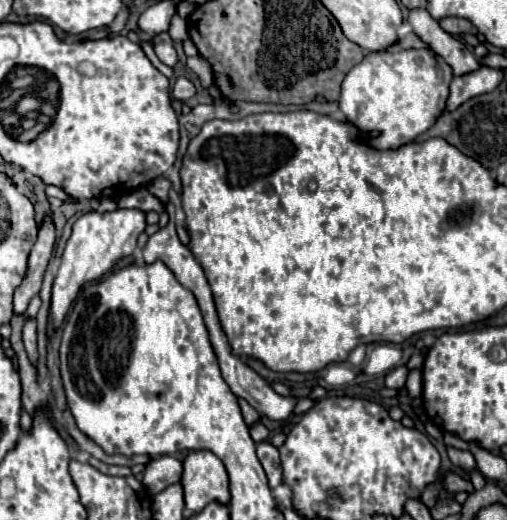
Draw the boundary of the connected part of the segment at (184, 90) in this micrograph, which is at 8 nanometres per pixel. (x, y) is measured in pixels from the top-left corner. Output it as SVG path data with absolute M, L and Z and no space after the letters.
M176 78L174 88L172 88L172 98L174 100L184 102L184 100L188 100L194 94L196 94L196 88L194 88L194 84L188 78Z

